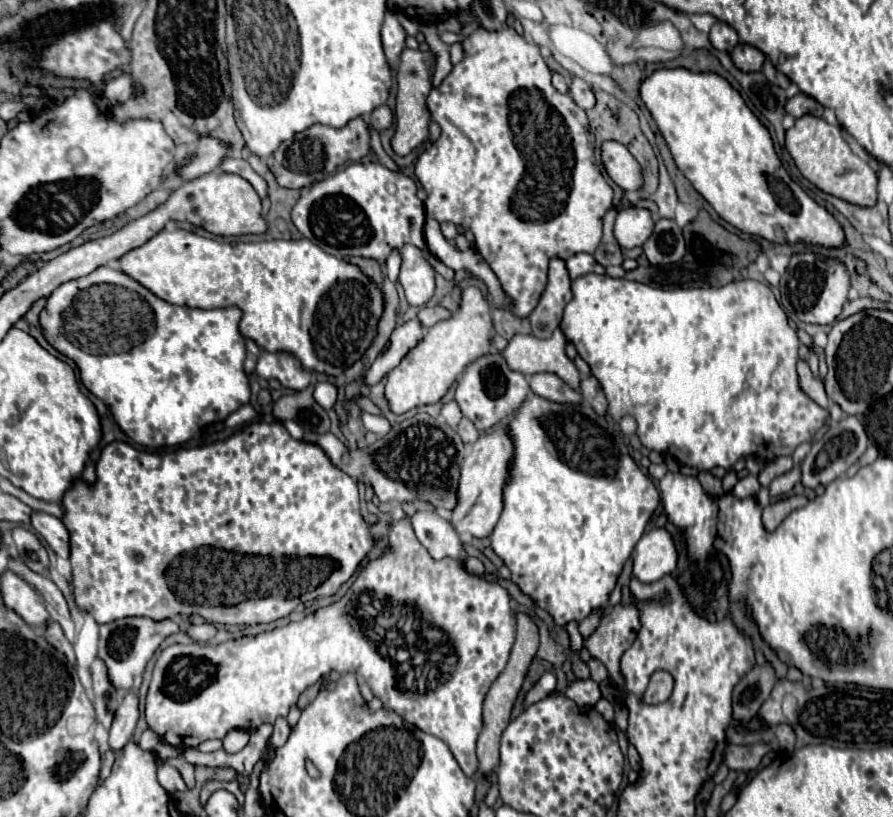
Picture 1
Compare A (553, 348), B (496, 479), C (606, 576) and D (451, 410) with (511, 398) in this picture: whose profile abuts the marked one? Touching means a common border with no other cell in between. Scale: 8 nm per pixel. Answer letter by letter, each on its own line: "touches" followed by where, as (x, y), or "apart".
A: touches (511, 367)
B: touches (492, 427)
C: touches (518, 406)
D: touches (458, 405)

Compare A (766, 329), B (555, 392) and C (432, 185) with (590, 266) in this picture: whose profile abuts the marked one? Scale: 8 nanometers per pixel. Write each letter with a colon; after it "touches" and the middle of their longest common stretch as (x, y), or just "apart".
A: touches (586, 274)
B: apart
C: touches (579, 252)

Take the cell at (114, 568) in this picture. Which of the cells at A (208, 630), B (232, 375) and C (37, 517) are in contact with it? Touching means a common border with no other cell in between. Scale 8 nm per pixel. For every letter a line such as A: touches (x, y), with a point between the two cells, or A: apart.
A: touches (209, 622)
B: touches (141, 447)
C: touches (69, 536)

